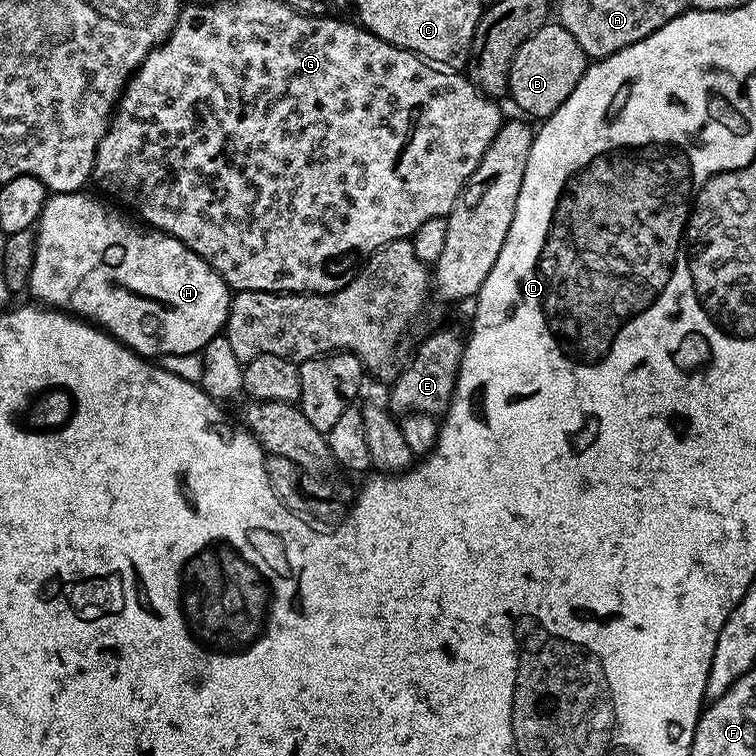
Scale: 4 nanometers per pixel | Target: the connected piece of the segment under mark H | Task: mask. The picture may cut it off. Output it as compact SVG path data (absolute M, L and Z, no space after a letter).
M87 191L57 192L49 195L44 204L40 219L34 225L36 233L36 249L34 250L34 262L28 275L27 291L32 292L31 299L49 308L55 308L61 312L67 312L77 318L83 318L91 322L97 328L105 331L121 344L127 346L131 352L137 352L145 358L161 358L166 355L186 355L191 352L203 353L204 347L216 336L221 335L225 324L228 322L228 308L232 304L233 293L215 270L198 254L189 250L181 240L175 240L166 232L159 231L143 222L137 223L127 211L119 207L104 209L100 200L87 196Z

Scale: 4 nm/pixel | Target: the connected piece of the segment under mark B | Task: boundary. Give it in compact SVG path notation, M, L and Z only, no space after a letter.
M549 22L530 33L518 46L518 54L514 54L514 62L510 62L507 95L521 108L528 118L540 116L547 118L574 94L574 86L582 78L582 74L590 63L590 58L574 42L574 34L566 30L559 22Z

